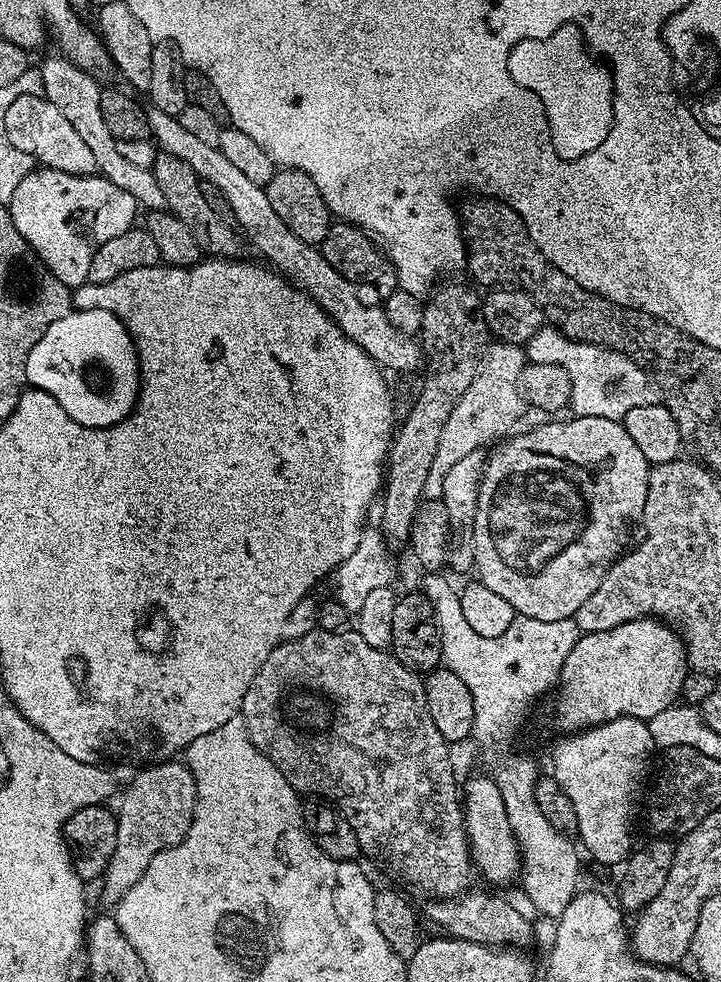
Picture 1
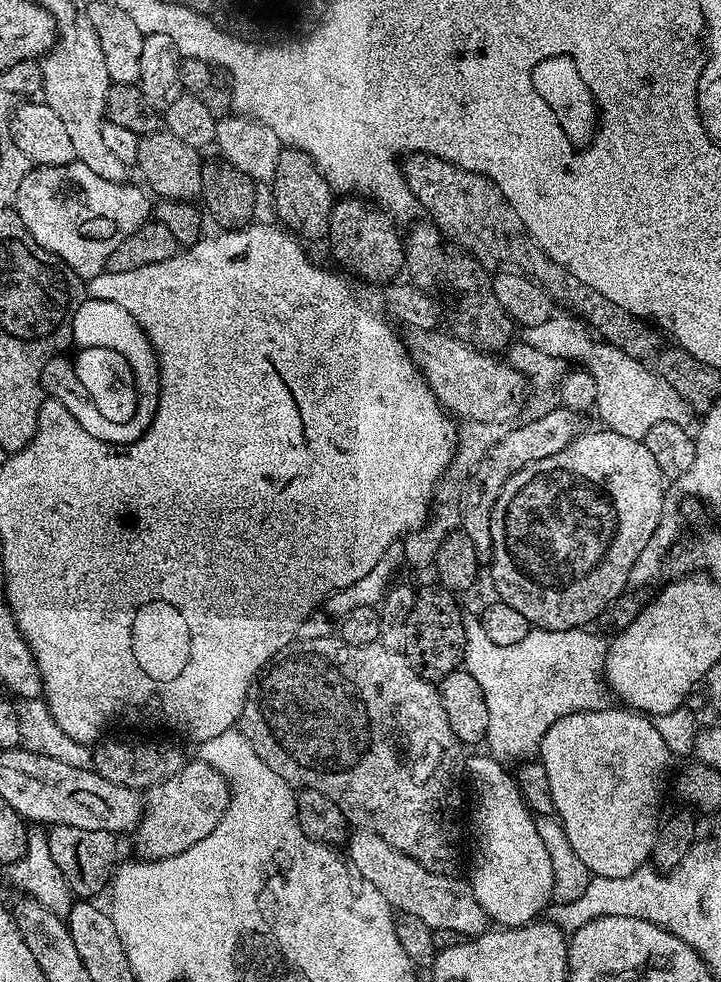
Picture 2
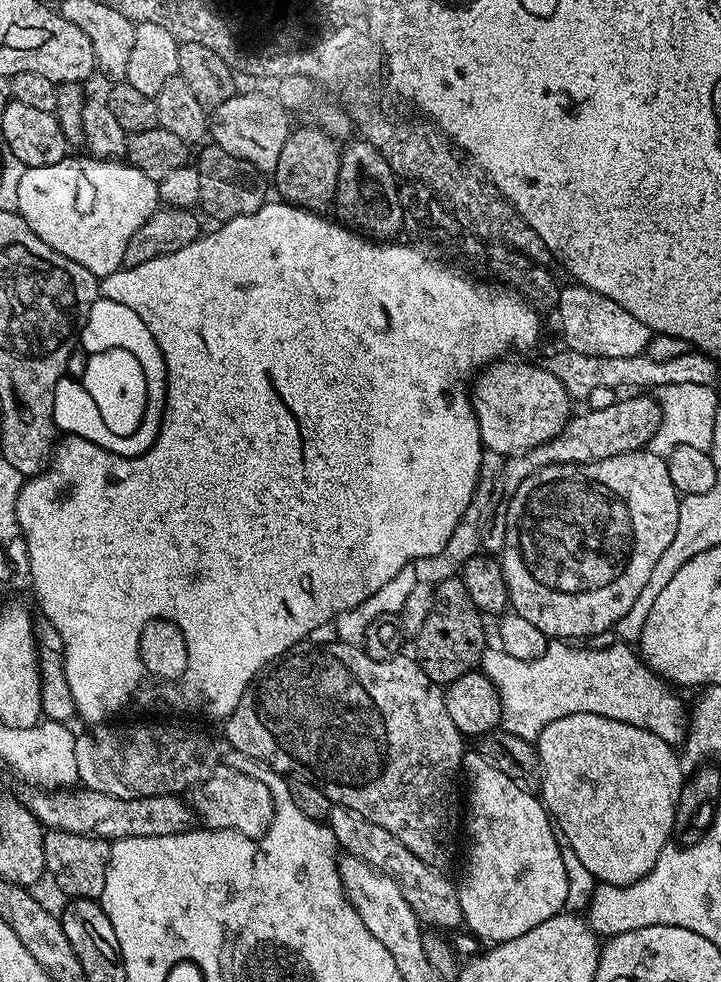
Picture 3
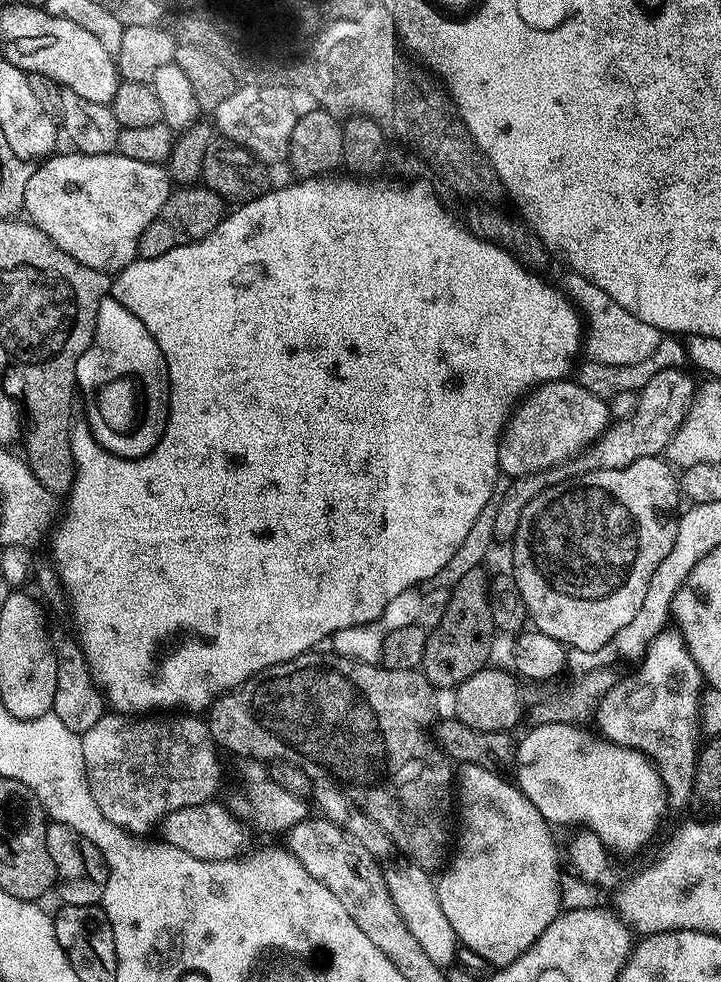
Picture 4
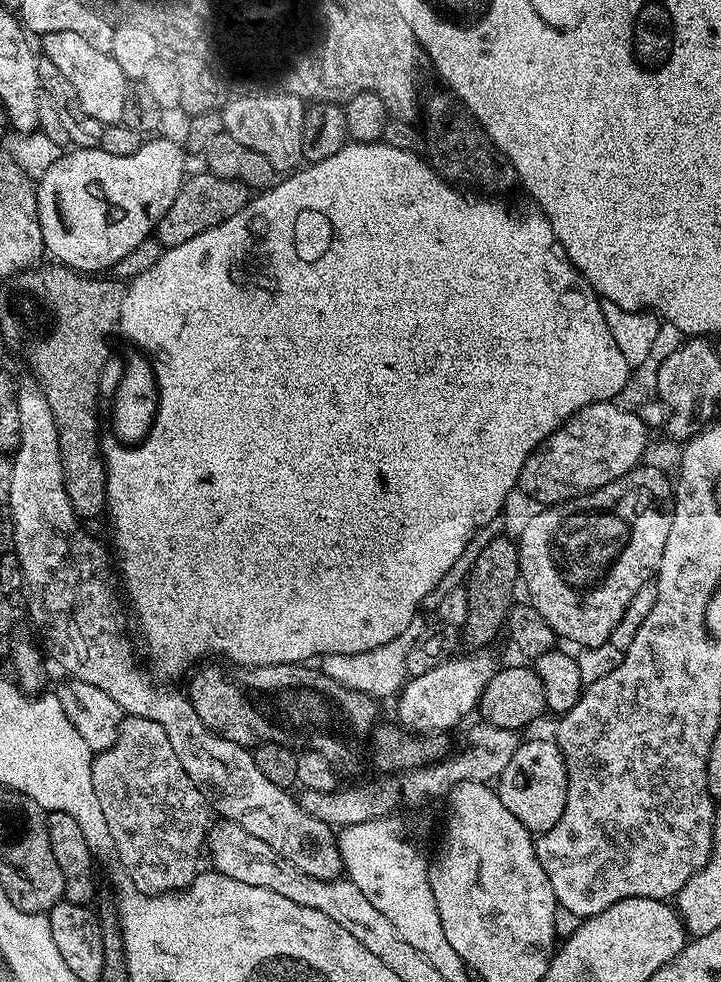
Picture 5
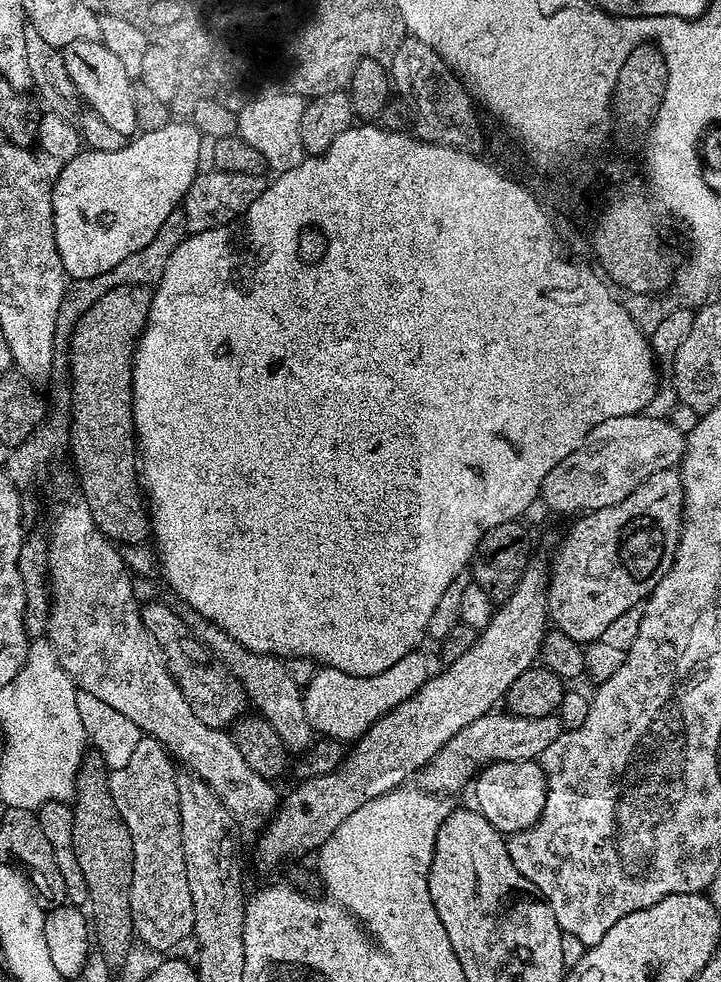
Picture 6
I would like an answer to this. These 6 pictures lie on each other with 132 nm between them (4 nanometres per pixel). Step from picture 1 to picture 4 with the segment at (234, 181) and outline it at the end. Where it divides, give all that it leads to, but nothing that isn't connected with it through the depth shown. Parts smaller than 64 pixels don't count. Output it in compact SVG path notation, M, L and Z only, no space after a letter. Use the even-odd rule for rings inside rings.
M575 379L549 381L513 413L502 437L501 473L508 478L545 474L592 448L609 428L609 401L590 394Z

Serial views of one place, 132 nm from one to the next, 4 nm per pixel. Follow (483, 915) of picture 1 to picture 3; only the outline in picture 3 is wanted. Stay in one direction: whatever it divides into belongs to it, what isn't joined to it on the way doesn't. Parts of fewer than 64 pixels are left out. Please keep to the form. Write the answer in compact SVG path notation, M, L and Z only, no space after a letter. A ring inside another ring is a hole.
M333 807L330 812L330 827L337 845L349 856L362 858L376 871L386 874L402 890L402 898L410 902L414 914L425 925L433 926L438 930L444 928L461 927L464 924L464 915L460 905L460 893L457 885L452 884L444 877L445 873L439 868L431 868L422 858L410 854L390 830L362 818L349 808Z

